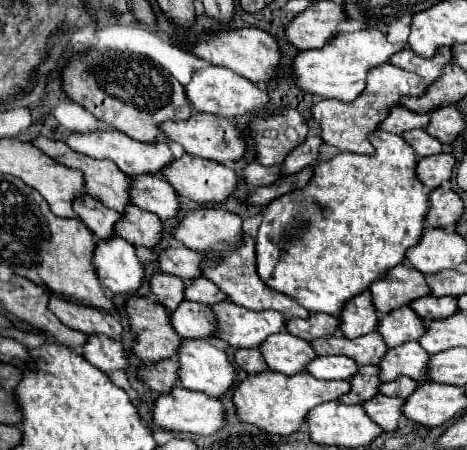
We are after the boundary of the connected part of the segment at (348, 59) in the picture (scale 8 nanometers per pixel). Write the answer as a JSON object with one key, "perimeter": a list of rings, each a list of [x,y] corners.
{"perimeter":[[[364,29],[354,33],[338,33],[328,47],[308,49],[294,57],[294,65],[290,69],[290,79],[296,87],[308,95],[320,95],[324,99],[338,99],[338,101],[354,101],[364,85],[366,71],[370,67],[382,65],[388,57],[406,45],[392,45],[386,41],[386,35],[378,29]]]}

